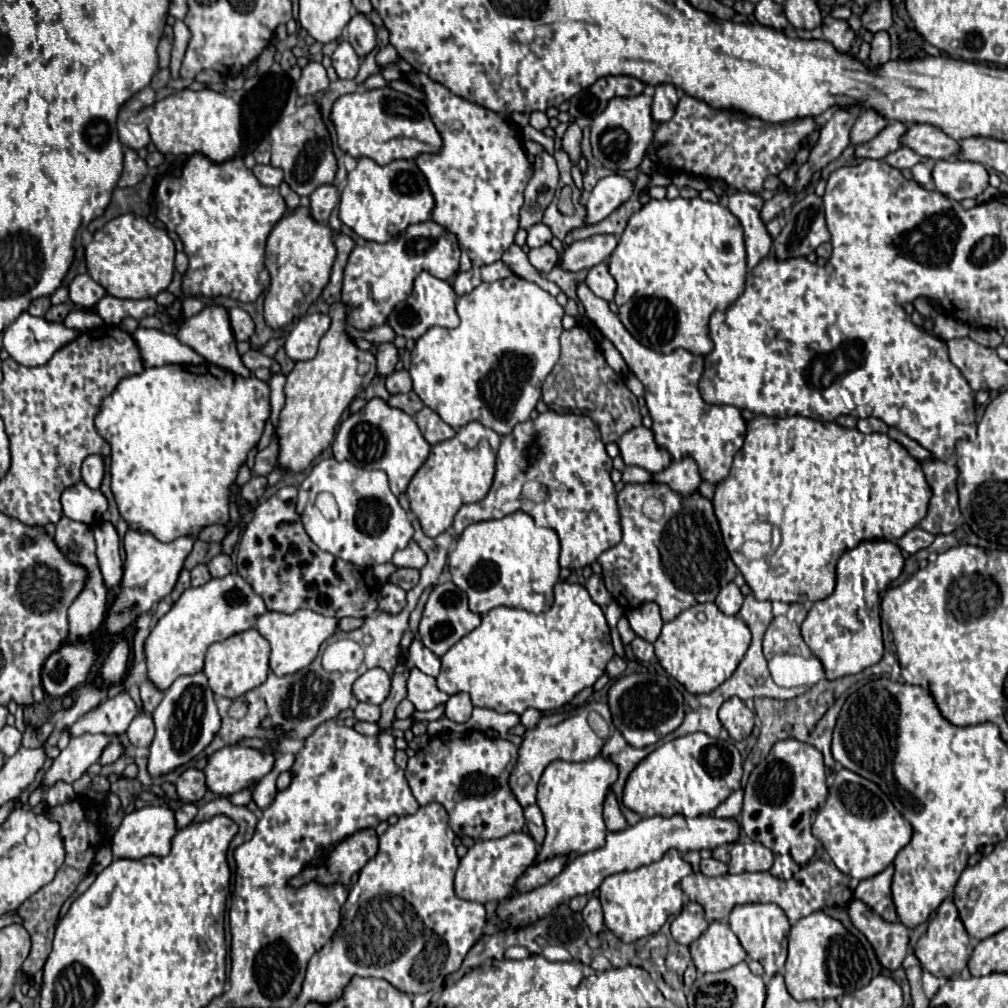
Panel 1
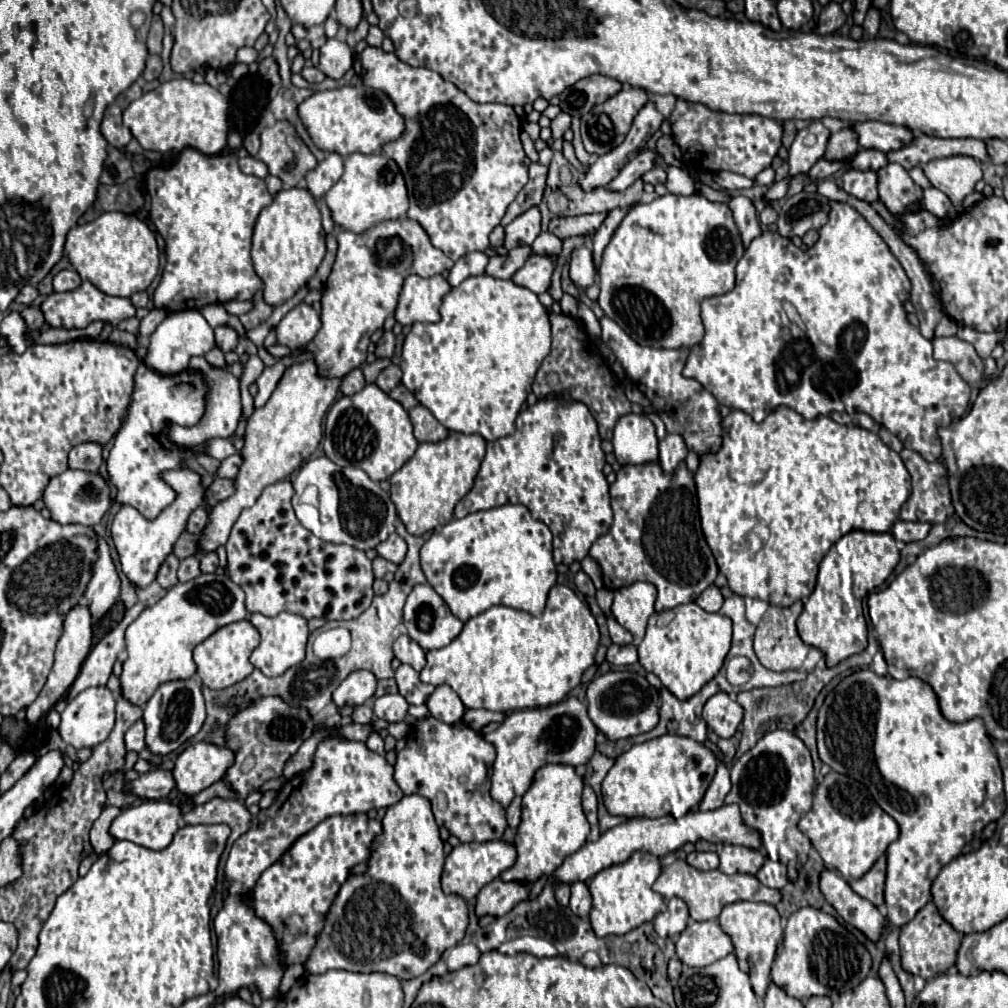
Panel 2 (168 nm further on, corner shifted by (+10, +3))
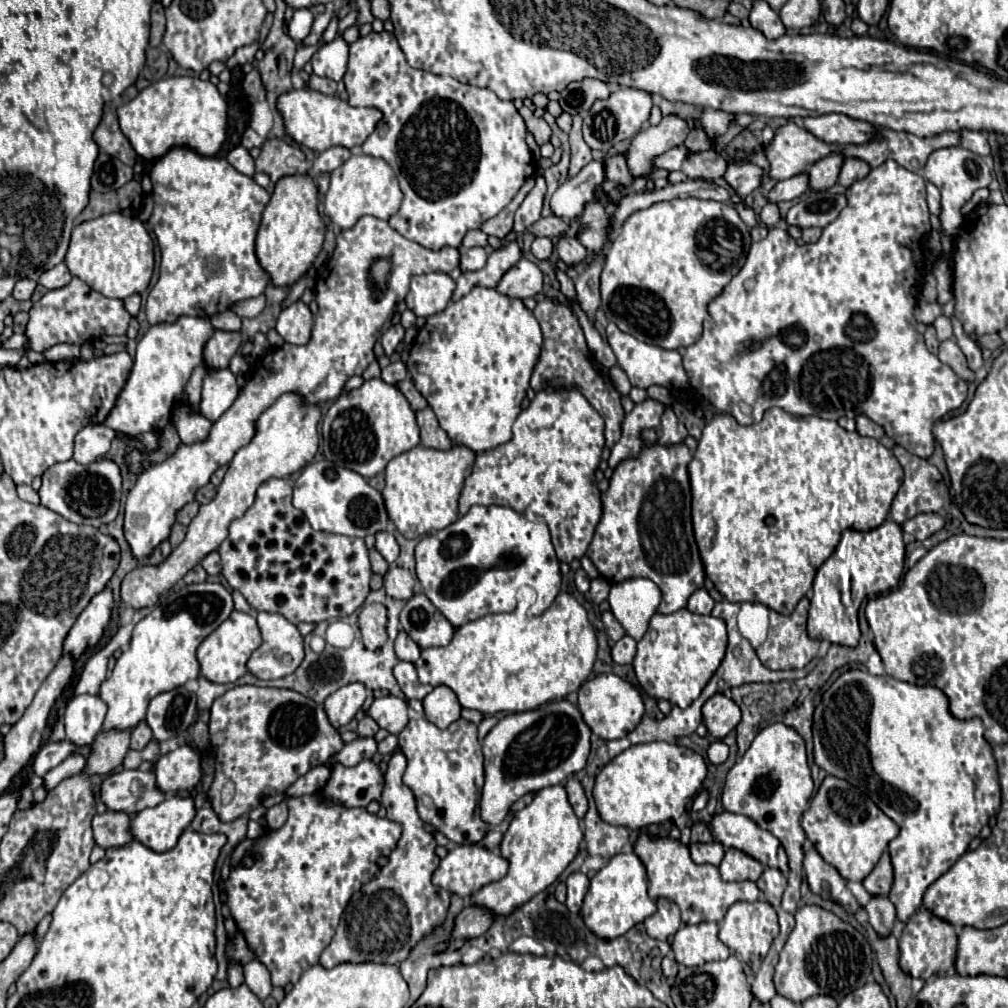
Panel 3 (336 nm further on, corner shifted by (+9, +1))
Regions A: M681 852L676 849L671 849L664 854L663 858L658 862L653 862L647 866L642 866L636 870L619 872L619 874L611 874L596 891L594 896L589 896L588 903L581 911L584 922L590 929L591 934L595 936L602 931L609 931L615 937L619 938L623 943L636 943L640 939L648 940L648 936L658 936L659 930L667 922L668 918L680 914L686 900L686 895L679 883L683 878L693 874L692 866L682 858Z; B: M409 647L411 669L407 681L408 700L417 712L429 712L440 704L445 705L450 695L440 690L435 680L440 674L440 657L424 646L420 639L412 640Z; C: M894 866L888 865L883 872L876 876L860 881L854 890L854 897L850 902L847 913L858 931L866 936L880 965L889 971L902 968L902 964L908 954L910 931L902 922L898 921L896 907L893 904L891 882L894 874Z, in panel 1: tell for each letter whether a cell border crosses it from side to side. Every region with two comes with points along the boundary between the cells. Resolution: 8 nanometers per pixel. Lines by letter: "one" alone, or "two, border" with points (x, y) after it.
A: two, border (595, 894), (601, 905), (603, 924), (606, 929)
B: two, border (411, 667), (417, 667), (434, 677)
C: two, border (855, 899), (860, 899), (886, 921), (897, 921)

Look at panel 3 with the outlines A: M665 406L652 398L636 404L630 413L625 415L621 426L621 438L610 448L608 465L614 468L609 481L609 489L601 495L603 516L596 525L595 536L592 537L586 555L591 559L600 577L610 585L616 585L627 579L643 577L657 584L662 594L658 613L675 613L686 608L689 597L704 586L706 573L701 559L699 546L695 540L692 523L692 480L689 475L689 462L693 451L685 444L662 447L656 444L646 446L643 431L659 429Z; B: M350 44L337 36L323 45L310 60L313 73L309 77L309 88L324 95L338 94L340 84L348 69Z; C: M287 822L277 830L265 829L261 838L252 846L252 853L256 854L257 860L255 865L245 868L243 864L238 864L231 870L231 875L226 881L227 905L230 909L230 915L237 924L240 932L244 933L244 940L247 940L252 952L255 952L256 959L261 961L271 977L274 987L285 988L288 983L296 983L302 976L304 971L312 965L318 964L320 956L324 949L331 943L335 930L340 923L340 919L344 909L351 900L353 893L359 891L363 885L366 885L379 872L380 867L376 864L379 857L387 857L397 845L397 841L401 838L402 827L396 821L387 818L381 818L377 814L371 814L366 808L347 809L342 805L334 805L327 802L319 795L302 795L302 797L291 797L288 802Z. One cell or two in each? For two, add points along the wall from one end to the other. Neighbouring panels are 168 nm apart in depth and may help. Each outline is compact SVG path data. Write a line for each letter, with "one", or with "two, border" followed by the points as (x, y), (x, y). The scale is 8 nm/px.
A: two, border (645, 445), (636, 456), (620, 460), (613, 467)
B: two, border (313, 73), (326, 76), (340, 83)
C: one

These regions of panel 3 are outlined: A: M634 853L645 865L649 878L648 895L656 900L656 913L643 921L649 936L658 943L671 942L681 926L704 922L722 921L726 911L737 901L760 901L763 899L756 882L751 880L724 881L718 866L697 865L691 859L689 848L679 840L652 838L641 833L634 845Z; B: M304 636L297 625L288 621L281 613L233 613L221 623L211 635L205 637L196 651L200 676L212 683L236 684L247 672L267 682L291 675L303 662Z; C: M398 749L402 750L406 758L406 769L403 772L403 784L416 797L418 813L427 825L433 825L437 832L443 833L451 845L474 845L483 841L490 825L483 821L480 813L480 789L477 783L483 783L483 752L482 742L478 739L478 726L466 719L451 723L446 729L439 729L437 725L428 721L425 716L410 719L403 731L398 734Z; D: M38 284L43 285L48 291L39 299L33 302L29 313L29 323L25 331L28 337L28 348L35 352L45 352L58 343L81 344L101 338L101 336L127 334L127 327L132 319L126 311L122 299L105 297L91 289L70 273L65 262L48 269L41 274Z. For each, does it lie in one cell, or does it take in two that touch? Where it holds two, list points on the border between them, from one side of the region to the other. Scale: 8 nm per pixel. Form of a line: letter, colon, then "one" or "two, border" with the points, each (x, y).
A: two, border (656, 900), (659, 897), (672, 900), (678, 907), (681, 920), (684, 923)
B: two, border (255, 614), (255, 621), (260, 632), (261, 641), (246, 661), (248, 671)
C: one
D: two, border (73, 276), (67, 284), (48, 290)

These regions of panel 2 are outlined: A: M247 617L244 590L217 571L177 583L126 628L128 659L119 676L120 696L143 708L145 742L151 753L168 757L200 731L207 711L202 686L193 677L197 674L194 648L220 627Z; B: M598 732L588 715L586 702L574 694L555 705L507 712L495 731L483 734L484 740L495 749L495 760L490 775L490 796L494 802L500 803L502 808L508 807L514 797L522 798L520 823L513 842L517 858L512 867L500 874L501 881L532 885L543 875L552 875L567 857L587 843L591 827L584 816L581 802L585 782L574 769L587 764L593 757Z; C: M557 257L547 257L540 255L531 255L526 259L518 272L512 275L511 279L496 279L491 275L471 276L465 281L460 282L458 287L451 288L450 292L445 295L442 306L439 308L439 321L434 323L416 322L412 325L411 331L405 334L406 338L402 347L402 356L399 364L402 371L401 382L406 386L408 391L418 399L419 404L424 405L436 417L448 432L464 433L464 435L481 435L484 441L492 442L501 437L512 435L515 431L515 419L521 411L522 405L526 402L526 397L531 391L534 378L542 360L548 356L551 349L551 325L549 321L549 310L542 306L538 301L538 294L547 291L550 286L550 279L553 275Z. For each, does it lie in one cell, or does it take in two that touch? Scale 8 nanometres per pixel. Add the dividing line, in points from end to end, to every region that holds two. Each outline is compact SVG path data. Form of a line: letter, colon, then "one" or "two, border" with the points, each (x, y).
A: two, border (193, 677), (166, 680), (154, 691), (143, 704), (143, 707)
B: two, border (574, 768), (569, 764), (546, 764), (533, 776), (531, 785), (522, 796)
C: two, border (510, 279), (516, 284), (531, 290), (536, 295)

